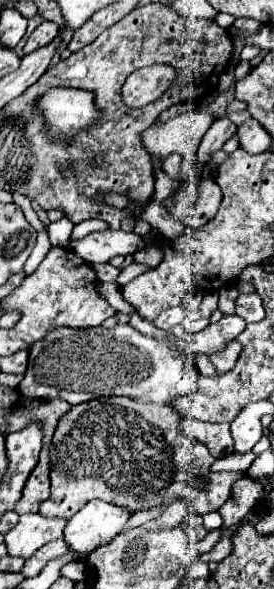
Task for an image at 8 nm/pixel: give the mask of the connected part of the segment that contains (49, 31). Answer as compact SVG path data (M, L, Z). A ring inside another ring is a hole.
M43 22L41 26L37 26L35 30L33 30L33 34L27 38L27 42L25 42L25 46L23 46L23 52L25 54L31 54L33 50L37 50L37 48L41 48L41 46L47 46L47 44L51 44L55 38L57 38L57 34L59 34L59 26L55 24L55 22Z

